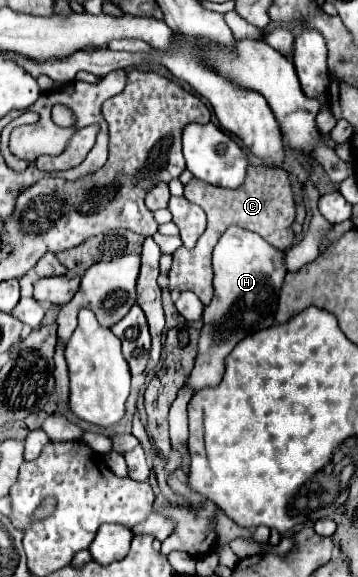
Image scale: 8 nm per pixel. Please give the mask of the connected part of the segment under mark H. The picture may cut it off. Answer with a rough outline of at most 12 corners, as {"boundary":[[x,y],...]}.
{"boundary":[[230,226],[212,256],[186,386],[218,386],[224,358],[270,328],[286,252]]}

